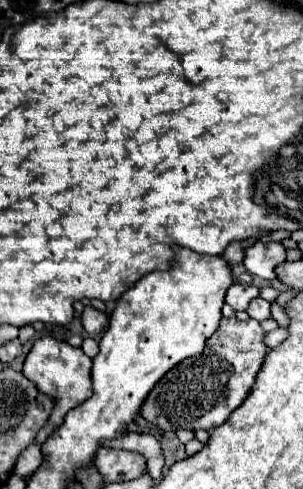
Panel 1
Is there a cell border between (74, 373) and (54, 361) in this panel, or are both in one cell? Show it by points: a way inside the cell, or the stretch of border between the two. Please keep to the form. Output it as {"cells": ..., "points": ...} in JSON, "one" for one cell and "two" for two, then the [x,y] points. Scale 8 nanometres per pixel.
{"cells":"one","points":[[73,373]]}

